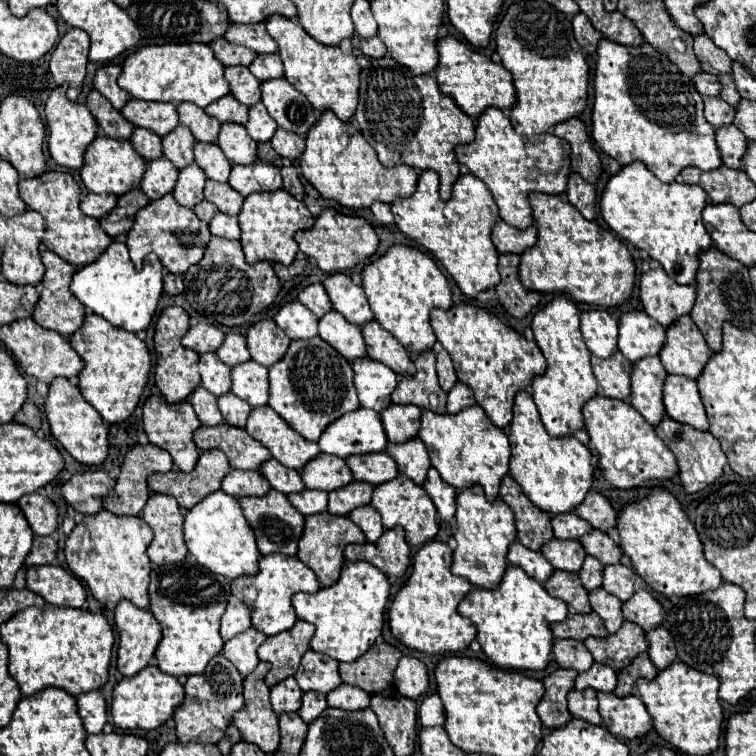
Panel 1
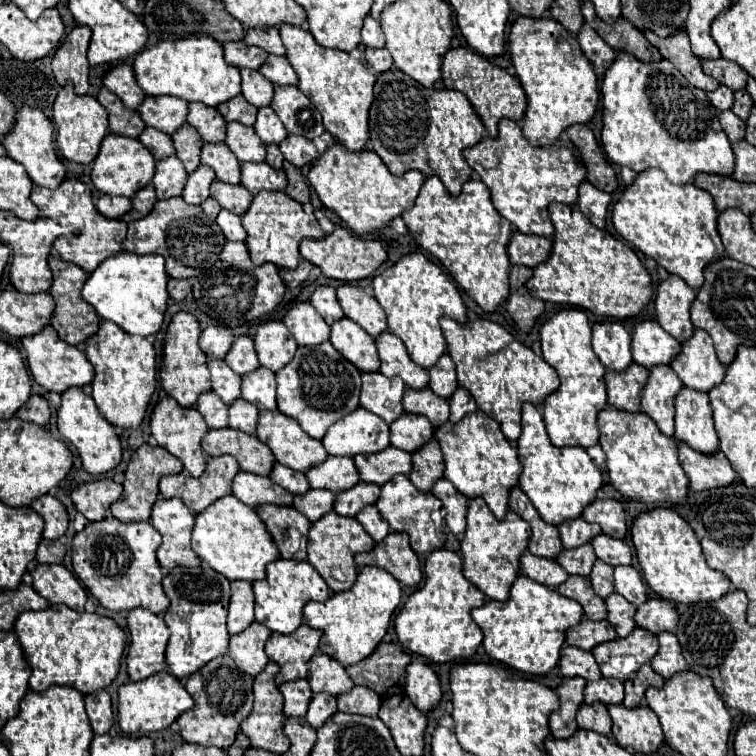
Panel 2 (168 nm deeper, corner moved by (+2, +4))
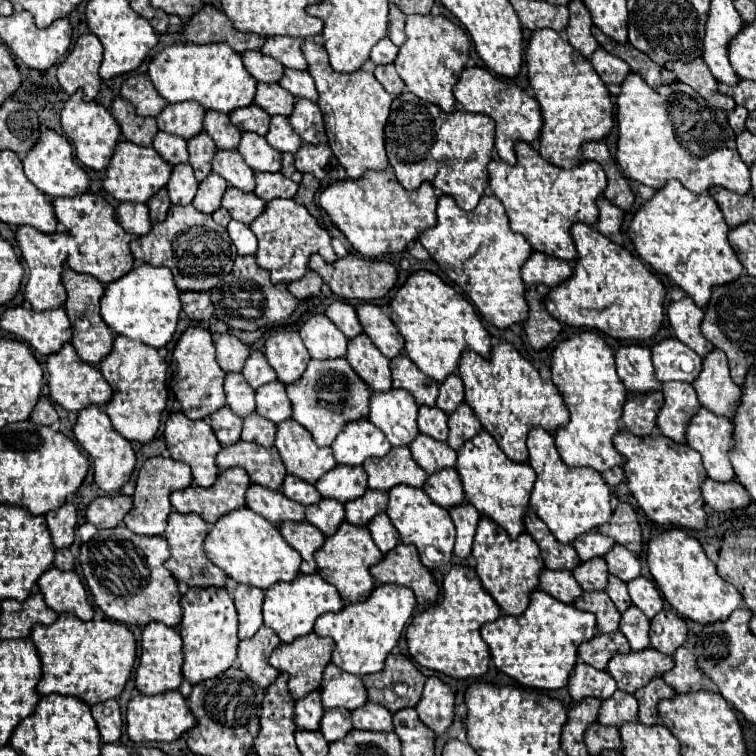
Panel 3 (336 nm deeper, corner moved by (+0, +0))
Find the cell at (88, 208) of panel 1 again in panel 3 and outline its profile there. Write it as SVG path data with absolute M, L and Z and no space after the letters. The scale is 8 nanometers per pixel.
M121 203L117 209L117 219L123 229L133 235L147 235L151 231L149 209L143 203Z

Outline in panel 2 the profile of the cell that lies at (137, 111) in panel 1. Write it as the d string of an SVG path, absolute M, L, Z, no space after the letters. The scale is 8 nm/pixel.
M171 95L145 97L143 103L137 107L137 113L145 121L145 125L171 135L187 121L187 105L187 101Z

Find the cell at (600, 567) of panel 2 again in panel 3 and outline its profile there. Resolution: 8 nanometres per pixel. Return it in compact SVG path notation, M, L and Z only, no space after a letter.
M615 575L609 577L607 593L611 595L611 601L617 605L617 609L619 609L621 613L627 611L627 609L633 605L633 601L631 601L631 597L629 597L629 593L627 593L627 583L623 583L623 581L617 579Z

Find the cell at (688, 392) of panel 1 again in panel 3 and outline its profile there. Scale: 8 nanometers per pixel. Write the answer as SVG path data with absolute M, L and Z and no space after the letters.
M699 409L699 413L687 425L687 445L701 453L707 475L713 481L727 483L735 479L729 459L733 449L731 419L717 417L707 409Z

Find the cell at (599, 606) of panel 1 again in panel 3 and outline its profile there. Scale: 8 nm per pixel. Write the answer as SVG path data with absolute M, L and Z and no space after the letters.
M629 607L621 615L621 633L627 637L633 651L641 651L649 647L649 619L637 607Z

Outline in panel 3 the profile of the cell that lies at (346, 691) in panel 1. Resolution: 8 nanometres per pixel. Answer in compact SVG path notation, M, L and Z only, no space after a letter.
M367 701L363 707L359 707L357 711L351 713L353 717L353 725L357 729L363 729L363 731L393 731L393 715L377 705L377 703L371 703Z

